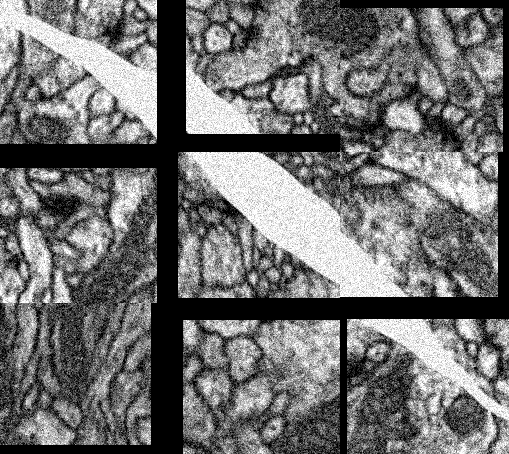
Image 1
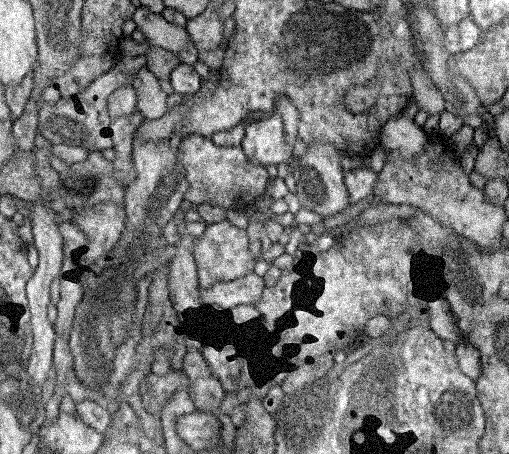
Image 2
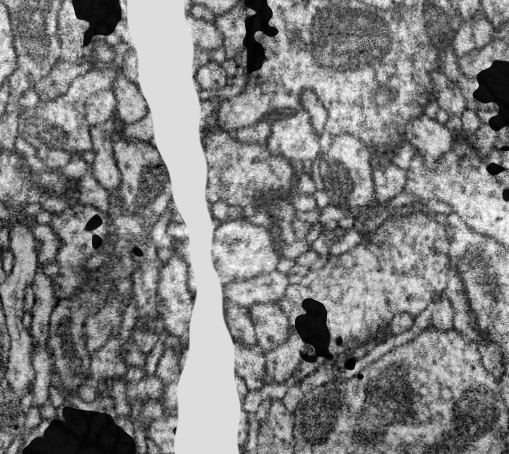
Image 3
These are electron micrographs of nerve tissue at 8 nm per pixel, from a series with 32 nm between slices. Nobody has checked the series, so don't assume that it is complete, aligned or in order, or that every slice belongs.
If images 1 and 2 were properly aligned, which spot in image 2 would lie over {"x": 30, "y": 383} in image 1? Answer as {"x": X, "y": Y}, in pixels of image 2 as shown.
{"x": 52, "y": 387}

